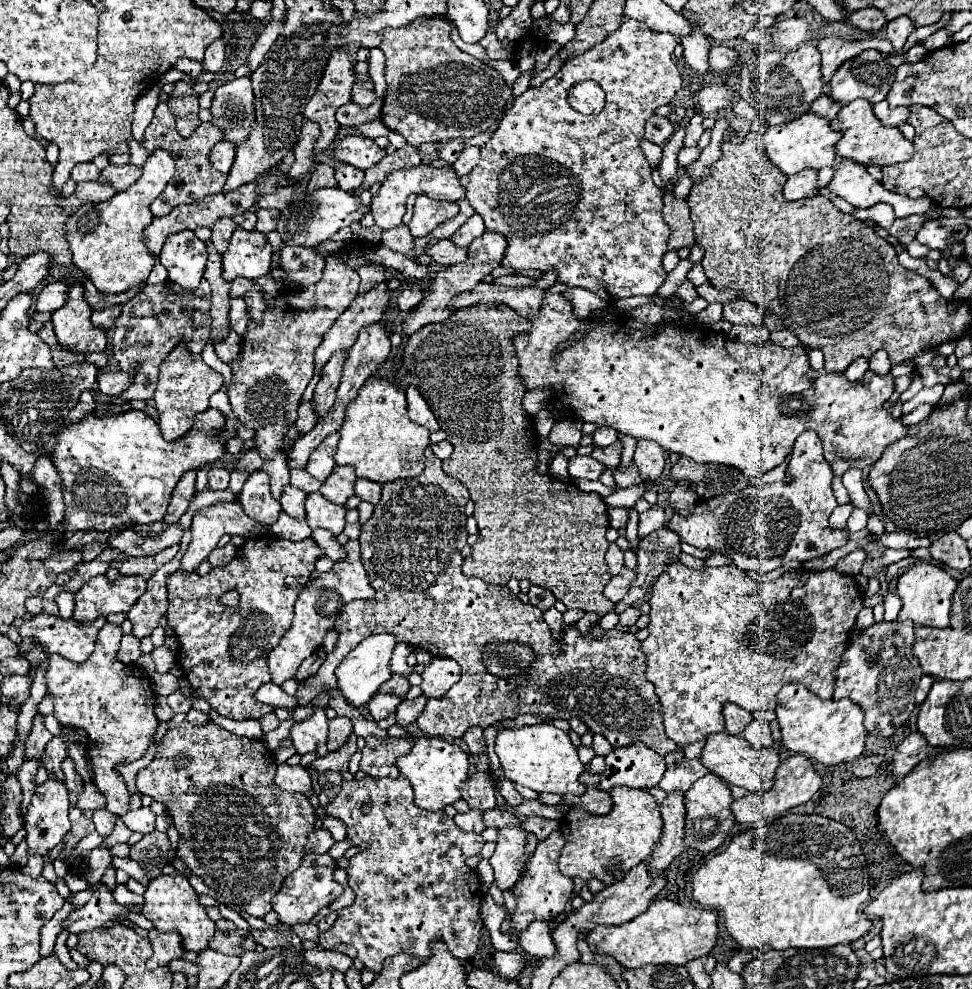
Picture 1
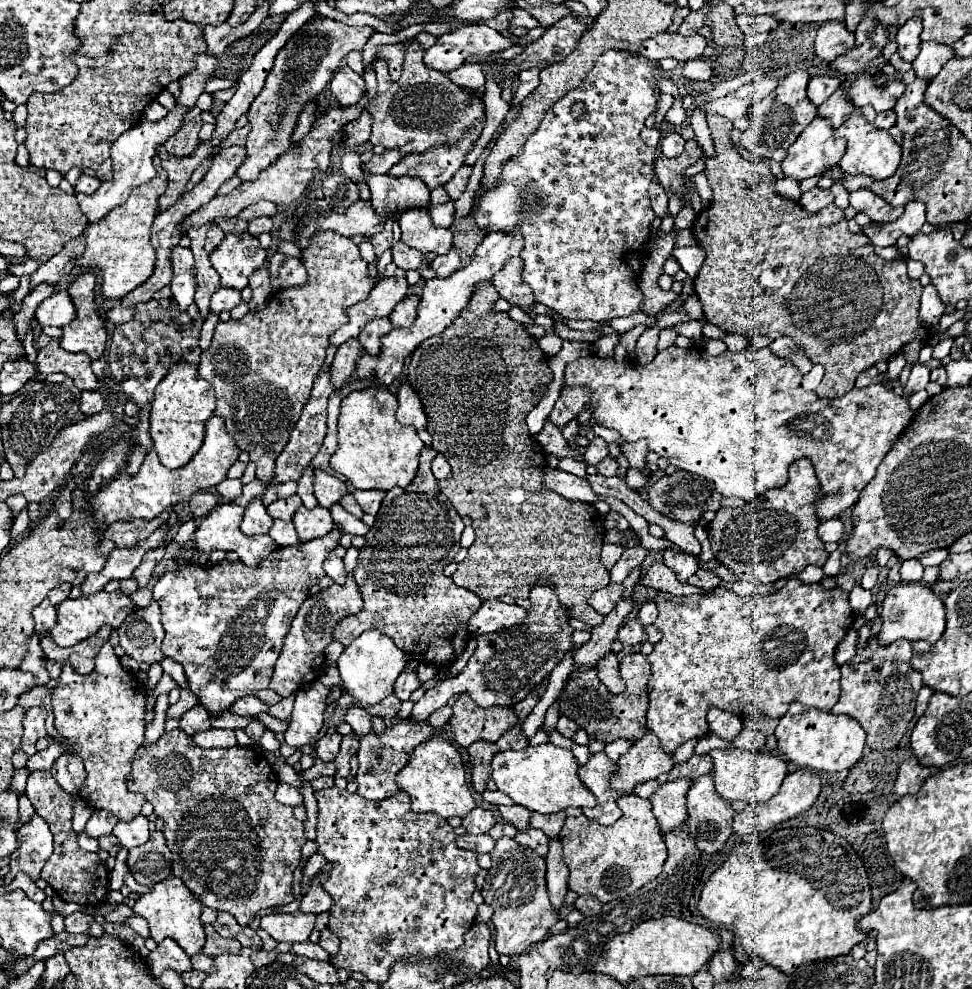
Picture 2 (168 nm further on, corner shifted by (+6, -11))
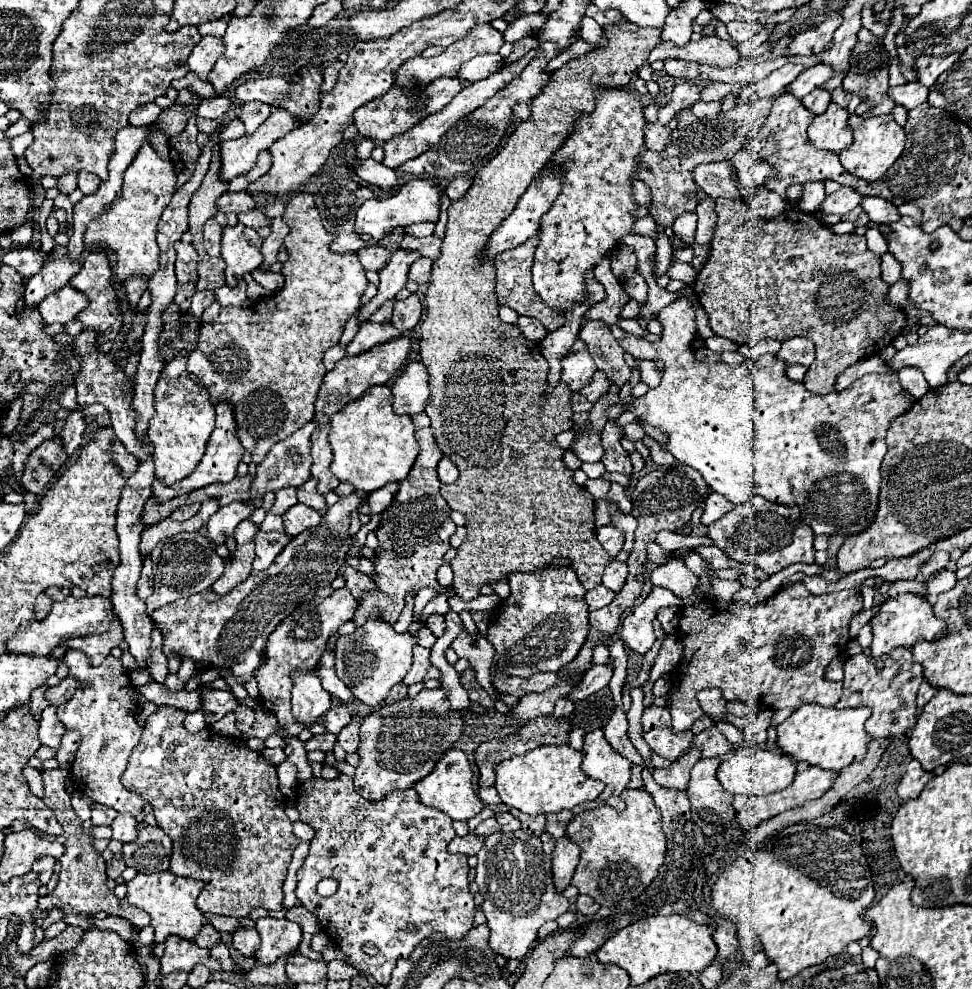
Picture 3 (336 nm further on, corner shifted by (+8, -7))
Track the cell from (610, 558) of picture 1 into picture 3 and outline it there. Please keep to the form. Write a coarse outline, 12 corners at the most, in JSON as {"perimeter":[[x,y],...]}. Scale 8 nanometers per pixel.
{"perimeter":[[601,526],[597,540],[615,558],[623,548],[623,532]]}

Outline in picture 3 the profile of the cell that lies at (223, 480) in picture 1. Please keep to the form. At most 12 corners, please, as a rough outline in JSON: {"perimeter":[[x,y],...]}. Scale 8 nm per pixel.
{"perimeter":[[185,504],[171,518],[187,520],[199,512],[201,504]]}

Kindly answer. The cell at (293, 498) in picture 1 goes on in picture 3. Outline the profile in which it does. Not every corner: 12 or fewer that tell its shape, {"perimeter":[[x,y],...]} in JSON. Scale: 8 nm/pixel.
{"perimeter":[[295,488],[275,492],[271,512],[283,516],[297,504]]}

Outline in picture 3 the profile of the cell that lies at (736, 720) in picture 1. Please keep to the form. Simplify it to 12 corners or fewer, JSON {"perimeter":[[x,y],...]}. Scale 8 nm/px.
{"perimeter":[[719,688],[697,694],[699,706],[713,720],[727,718],[727,702]]}

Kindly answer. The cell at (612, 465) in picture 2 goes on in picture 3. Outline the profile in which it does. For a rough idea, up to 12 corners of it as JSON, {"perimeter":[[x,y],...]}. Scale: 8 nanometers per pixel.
{"perimeter":[[615,422],[603,430],[607,472],[631,474],[629,454],[621,446]]}

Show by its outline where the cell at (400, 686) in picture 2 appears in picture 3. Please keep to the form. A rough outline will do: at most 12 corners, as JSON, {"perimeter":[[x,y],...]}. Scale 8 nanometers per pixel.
{"perimeter":[[413,648],[413,664],[403,678],[405,686],[423,682],[431,666],[429,648]]}

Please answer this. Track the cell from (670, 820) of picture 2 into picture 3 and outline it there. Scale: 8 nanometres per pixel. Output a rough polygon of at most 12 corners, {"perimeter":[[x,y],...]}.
{"perimeter":[[691,748],[653,778],[663,788],[683,792],[701,750]]}

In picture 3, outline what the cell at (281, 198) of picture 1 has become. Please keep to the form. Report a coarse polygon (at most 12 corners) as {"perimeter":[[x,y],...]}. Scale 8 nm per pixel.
{"perimeter":[[225,192],[217,206],[221,212],[251,212],[257,208],[245,192]]}

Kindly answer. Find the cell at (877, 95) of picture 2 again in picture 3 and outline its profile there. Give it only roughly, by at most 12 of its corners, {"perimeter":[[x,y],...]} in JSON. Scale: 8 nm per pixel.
{"perimeter":[[921,82],[889,88],[887,96],[907,110],[927,100]]}

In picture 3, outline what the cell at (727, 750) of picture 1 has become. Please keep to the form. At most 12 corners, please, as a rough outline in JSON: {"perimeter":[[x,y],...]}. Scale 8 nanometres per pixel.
{"perimeter":[[739,746],[717,778],[731,794],[767,796],[787,788],[795,760]]}

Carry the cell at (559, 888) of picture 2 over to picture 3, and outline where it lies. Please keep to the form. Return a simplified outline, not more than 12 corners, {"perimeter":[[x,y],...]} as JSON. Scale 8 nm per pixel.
{"perimeter":[[559,838],[553,850],[553,884],[571,884],[579,846]]}

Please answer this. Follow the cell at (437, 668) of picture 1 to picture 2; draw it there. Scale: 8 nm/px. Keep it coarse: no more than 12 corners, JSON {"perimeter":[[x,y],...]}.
{"perimeter":[[437,734],[397,774],[413,812],[461,818],[475,808],[463,758],[445,736]]}

